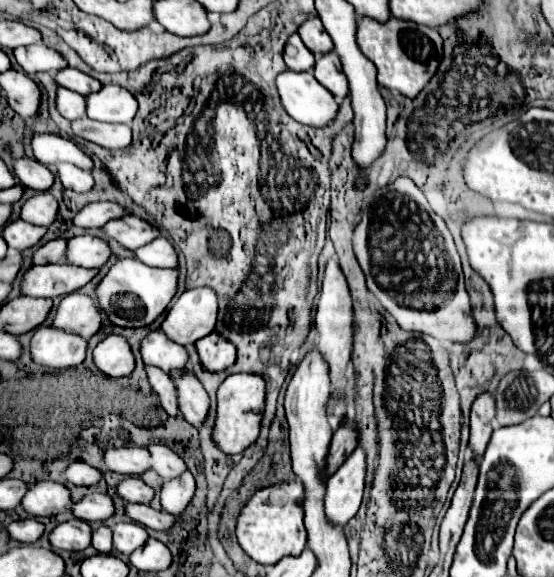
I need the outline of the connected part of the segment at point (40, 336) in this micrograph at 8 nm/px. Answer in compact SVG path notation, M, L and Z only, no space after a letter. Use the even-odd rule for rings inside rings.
M38 326L30 342L30 354L38 366L72 368L84 360L86 340L52 326Z

